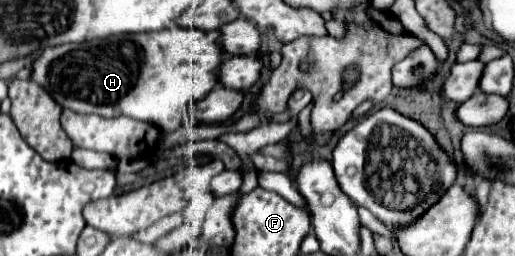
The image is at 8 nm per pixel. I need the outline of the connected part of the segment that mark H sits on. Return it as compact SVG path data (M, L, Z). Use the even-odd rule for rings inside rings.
M172 26L156 32L142 34L118 34L102 40L90 40L82 44L62 44L44 48L32 64L30 80L38 82L62 108L76 114L98 114L104 118L128 116L148 122L162 132L178 130L188 118L188 104L204 98L216 84L216 70L224 58L220 48L218 30L204 32L194 28Z

